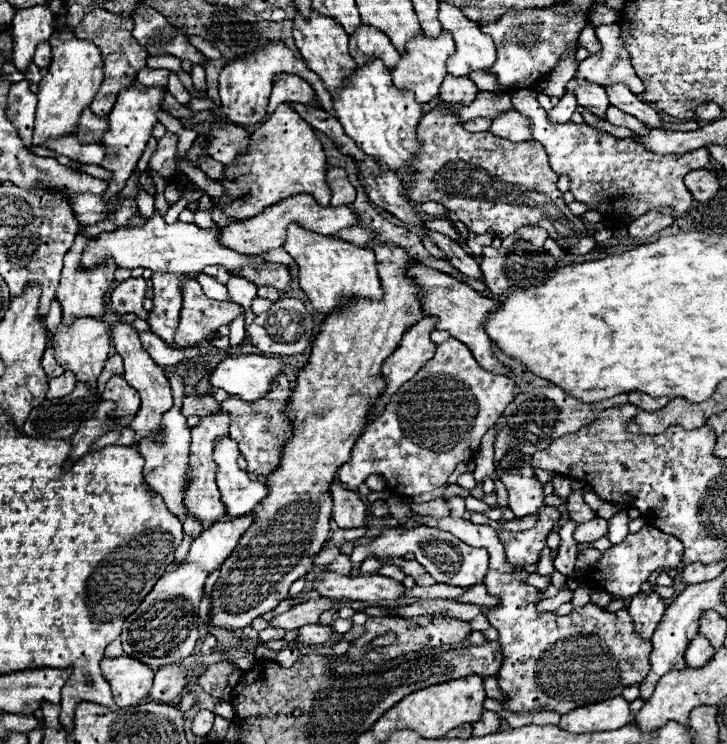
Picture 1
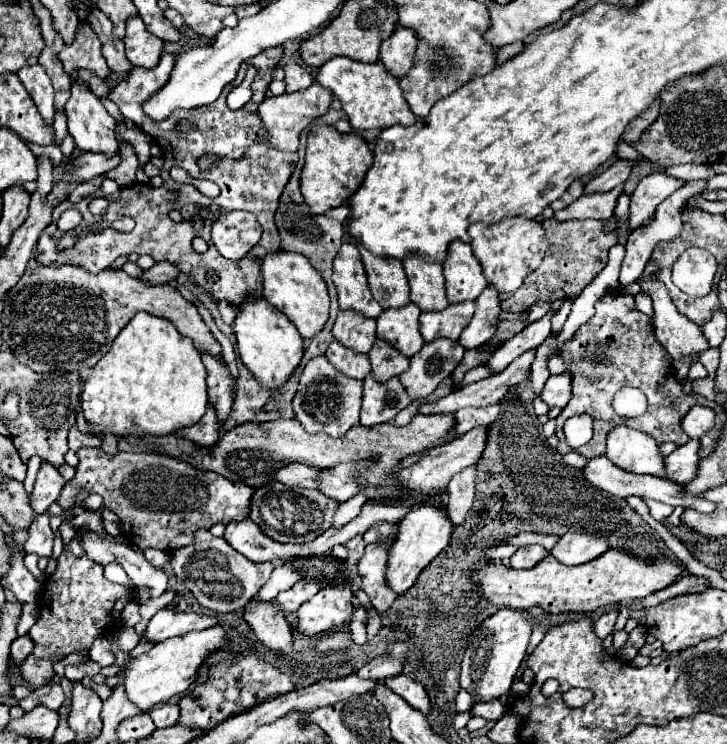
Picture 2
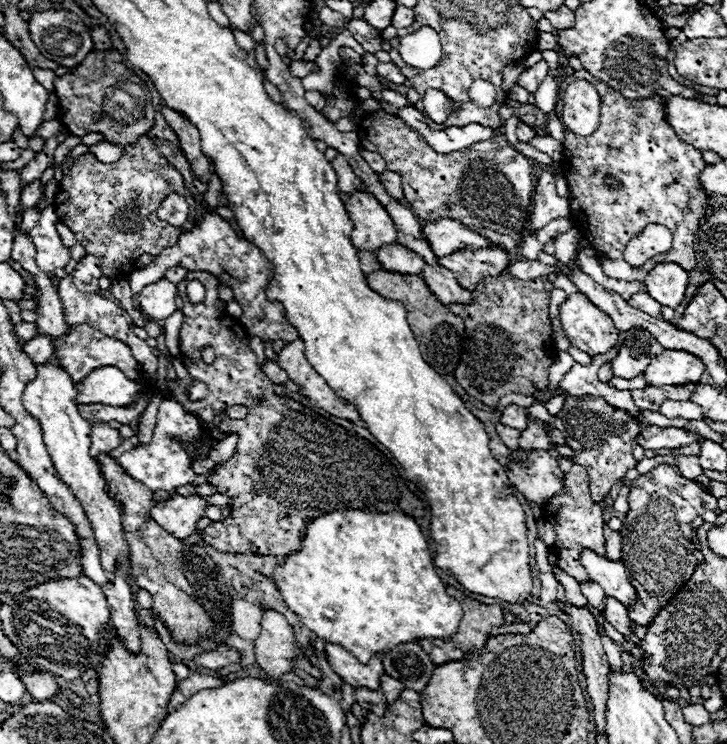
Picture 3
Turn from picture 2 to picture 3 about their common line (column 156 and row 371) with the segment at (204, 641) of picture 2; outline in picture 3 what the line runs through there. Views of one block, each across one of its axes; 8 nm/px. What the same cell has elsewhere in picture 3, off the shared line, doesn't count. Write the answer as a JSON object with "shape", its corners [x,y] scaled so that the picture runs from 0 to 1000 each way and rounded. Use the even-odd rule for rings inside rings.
{"shape":[[[913,470],[908,478],[897,481],[886,497],[891,519],[938,519],[946,513],[960,513],[968,503],[968,489],[935,470]]]}

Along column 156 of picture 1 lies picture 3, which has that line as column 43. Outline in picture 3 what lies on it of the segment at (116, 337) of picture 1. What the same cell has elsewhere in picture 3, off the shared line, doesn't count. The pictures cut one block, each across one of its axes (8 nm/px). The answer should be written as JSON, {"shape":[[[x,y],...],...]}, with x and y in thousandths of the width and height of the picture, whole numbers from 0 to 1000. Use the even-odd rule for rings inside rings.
{"shape":[[[55,489],[50,492],[50,511],[39,513],[39,522],[33,524],[33,546],[39,548],[39,554],[44,554],[44,559],[50,559],[58,570],[58,583],[61,583],[61,597],[63,605],[74,621],[74,629],[83,640],[83,645],[88,651],[94,651],[94,656],[99,659],[102,669],[110,675],[124,710],[129,715],[129,726],[132,734],[138,739],[138,755],[143,761],[146,769],[154,766],[157,758],[176,758],[176,734],[173,726],[168,720],[168,699],[165,699],[165,680],[160,675],[160,669],[151,669],[146,664],[146,645],[138,640],[138,629],[132,624],[132,618],[127,618],[124,613],[124,567],[118,567],[110,554],[107,546],[99,543],[99,532],[105,532],[105,522],[102,513],[96,511],[96,505],[83,497],[74,489]]]}

